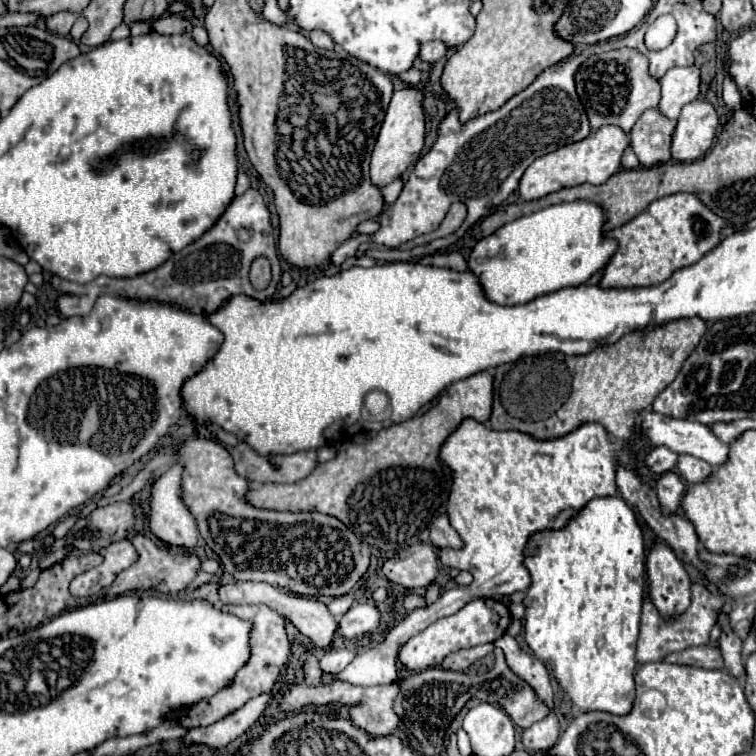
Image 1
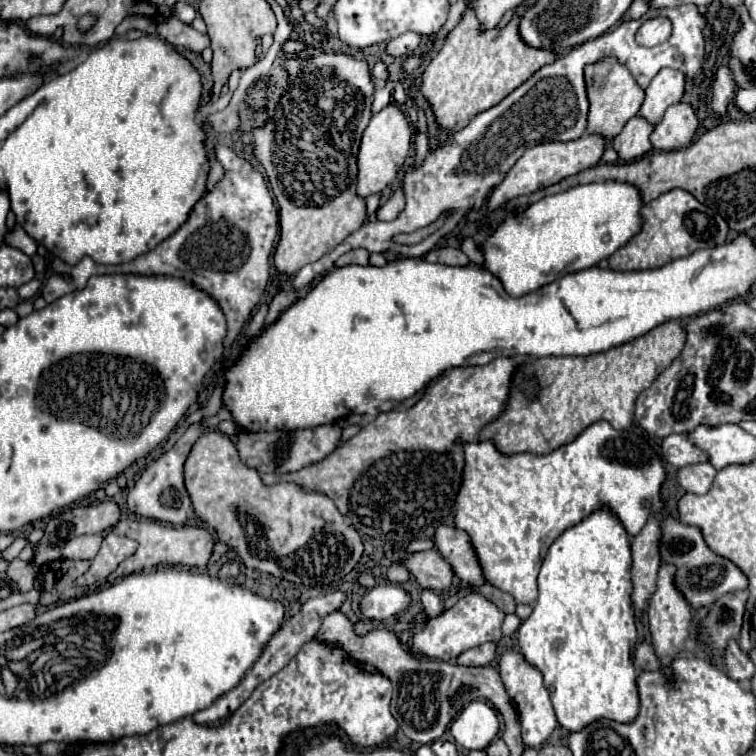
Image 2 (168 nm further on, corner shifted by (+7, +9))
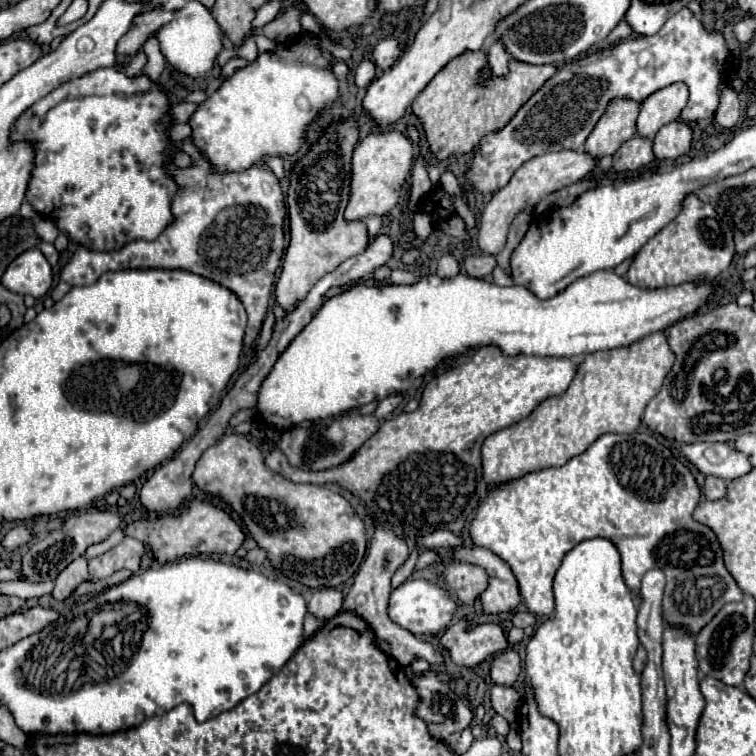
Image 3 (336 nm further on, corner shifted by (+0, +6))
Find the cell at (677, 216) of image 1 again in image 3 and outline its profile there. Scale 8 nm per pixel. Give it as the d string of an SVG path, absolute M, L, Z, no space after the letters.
M687 196L681 214L675 218L675 224L667 224L637 252L627 272L627 280L639 288L665 288L685 282L715 282L715 278L719 278L721 272L731 264L733 254L733 232L719 218L715 208L707 202L701 202L697 196Z

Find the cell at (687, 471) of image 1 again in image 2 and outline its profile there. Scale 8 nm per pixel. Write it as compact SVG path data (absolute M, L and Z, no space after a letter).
M700 463L700 465L688 465L684 469L678 469L676 473L678 483L684 491L702 495L710 489L714 477L716 477L716 469L710 463Z

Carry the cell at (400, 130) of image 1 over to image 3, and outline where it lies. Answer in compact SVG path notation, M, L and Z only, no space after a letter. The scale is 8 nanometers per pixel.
M383 130L363 138L351 158L351 196L345 208L345 220L367 220L369 216L385 216L391 212L399 200L405 178L411 172L411 164L413 146L401 132Z

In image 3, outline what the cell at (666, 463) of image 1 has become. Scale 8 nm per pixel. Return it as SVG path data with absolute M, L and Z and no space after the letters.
M685 444L681 452L705 476L735 480L753 470L749 456L729 444Z

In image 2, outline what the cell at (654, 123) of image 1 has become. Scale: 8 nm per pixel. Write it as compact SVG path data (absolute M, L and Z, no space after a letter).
M636 115L632 117L620 135L614 137L614 149L618 151L620 159L624 161L632 161L638 159L646 153L652 151L652 143L650 143L650 133L652 133L654 125L648 123L644 117Z

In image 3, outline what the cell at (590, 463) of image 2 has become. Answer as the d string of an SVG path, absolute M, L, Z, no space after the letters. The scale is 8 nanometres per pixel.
M647 432L603 434L587 452L575 456L565 466L531 472L519 480L491 488L469 532L475 546L495 552L511 566L523 602L535 616L551 616L551 612L555 612L553 578L563 556L583 540L607 538L619 550L623 580L637 598L643 574L651 568L663 570L667 580L663 592L663 622L673 628L685 628L691 636L697 636L723 604L743 598L743 592L723 564L723 550L715 532L693 520L693 510L699 500L701 488L691 470L667 446L657 442L657 438Z

